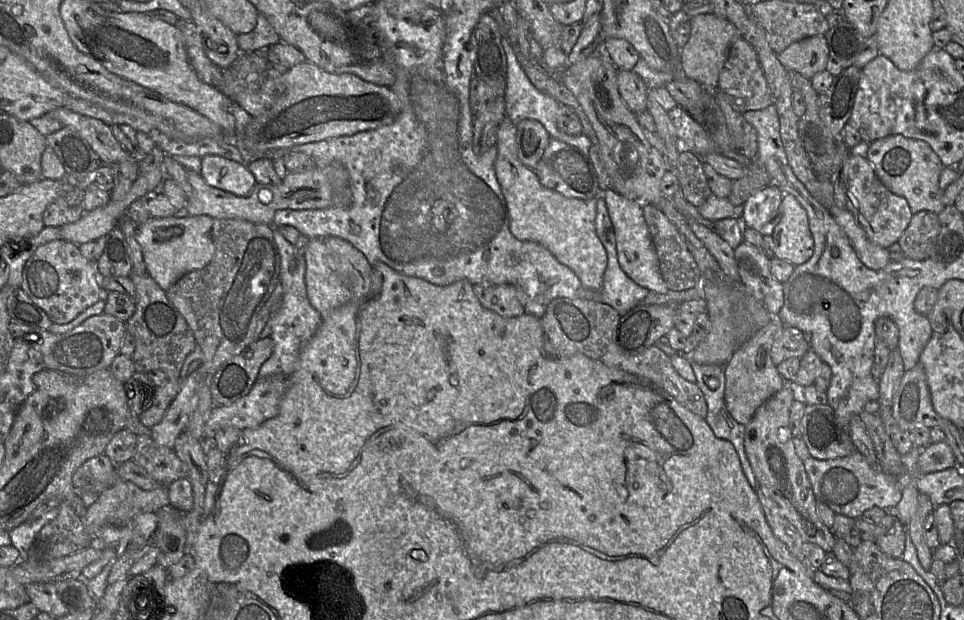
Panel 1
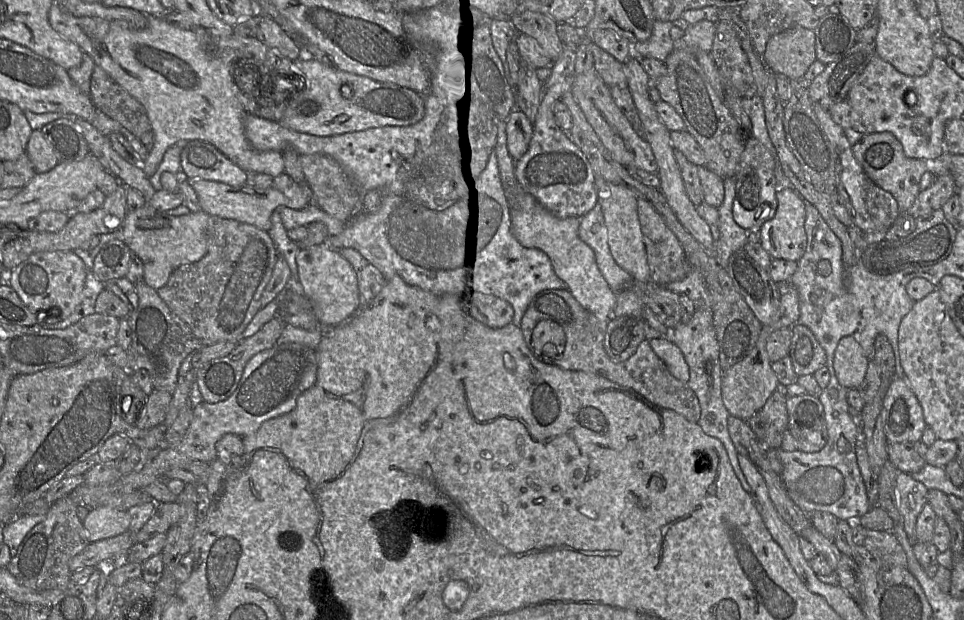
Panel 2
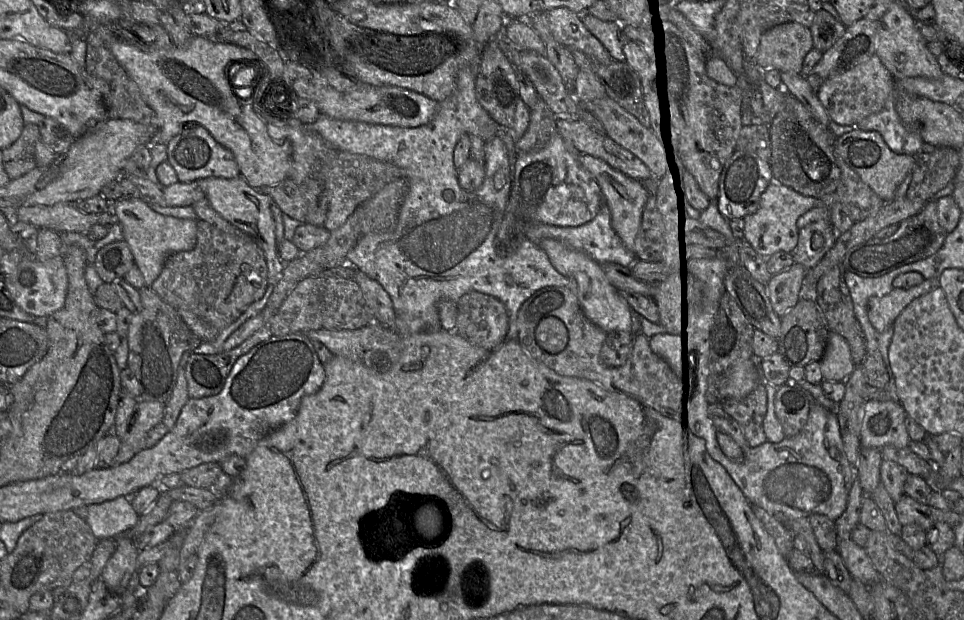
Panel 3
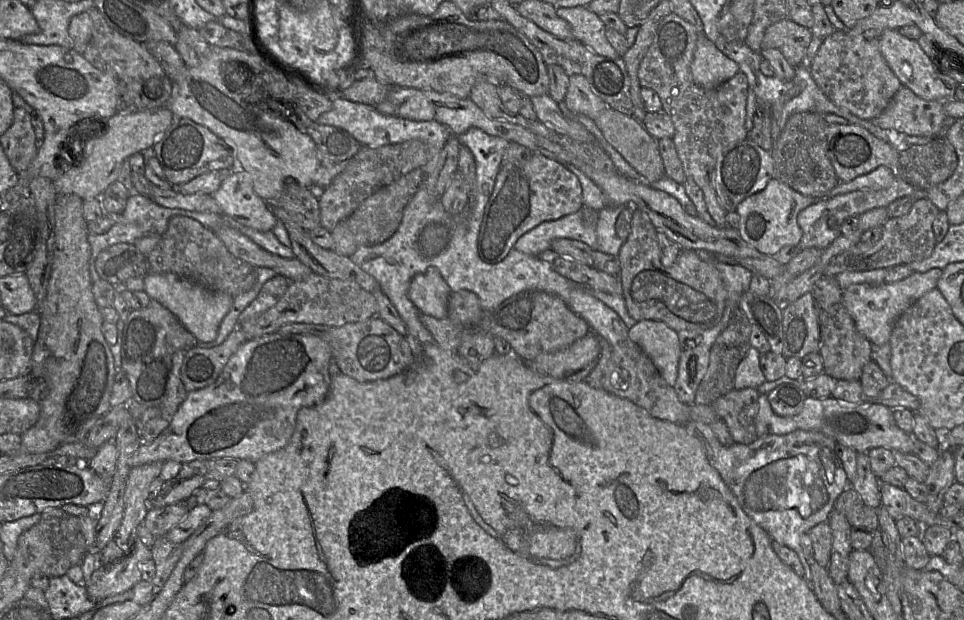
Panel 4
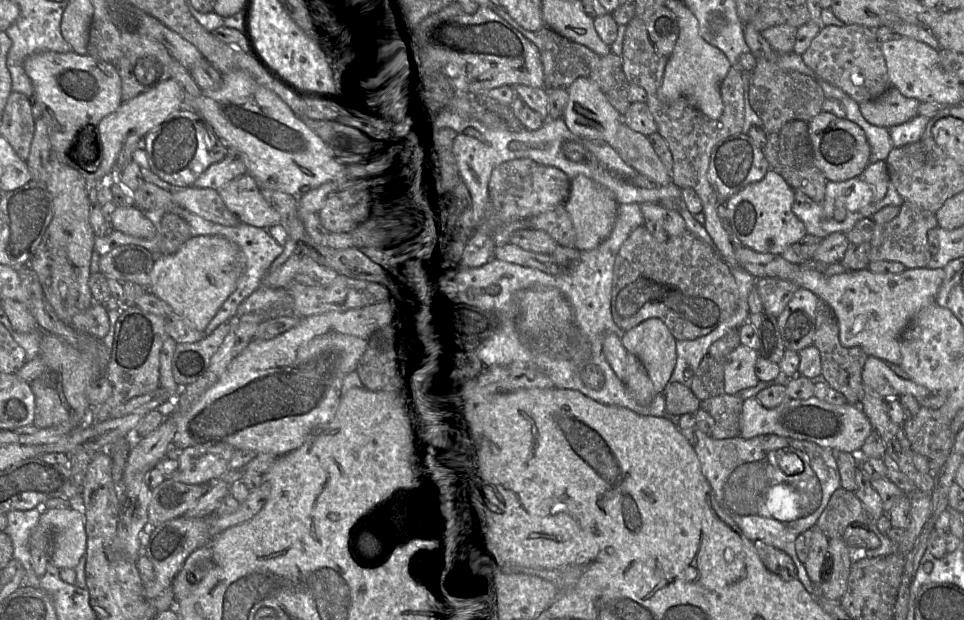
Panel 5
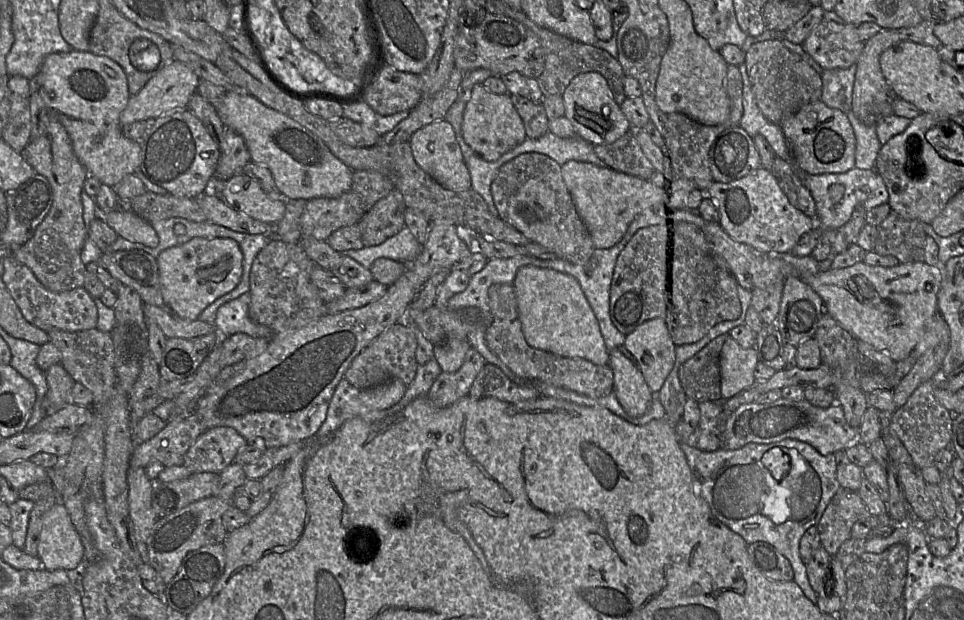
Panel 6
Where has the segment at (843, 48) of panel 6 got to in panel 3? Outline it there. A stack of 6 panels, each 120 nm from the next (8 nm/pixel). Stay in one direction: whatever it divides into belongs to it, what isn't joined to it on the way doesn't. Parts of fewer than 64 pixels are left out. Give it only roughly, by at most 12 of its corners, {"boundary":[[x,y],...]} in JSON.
{"boundary":[[874,54],[816,95],[830,119],[856,126],[896,79]]}

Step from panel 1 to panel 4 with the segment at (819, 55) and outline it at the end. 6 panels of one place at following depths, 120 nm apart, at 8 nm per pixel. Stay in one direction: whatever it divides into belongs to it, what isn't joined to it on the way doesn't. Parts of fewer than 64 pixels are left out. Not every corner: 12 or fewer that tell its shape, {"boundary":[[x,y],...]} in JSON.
{"boundary":[[782,20],[765,30],[761,49],[778,50],[801,65],[809,28]]}

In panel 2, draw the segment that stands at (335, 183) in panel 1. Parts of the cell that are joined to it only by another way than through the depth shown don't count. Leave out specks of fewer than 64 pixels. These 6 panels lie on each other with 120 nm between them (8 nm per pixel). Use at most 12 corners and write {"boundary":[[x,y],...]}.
{"boundary":[[191,181],[210,216],[269,232],[279,207],[313,203],[307,183],[283,192]]}

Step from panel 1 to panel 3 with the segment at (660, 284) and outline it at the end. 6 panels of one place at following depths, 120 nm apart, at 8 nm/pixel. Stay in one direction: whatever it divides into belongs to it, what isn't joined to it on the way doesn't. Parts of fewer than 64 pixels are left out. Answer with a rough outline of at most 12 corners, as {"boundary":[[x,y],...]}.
{"boundary":[[577,151],[598,183],[611,225],[633,252],[648,193],[606,161]]}

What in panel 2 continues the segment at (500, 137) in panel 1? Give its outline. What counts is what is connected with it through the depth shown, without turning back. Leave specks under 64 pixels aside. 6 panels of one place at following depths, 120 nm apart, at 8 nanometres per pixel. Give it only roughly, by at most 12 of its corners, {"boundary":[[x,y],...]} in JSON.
{"boundary":[[517,179],[507,187],[513,233],[542,250],[583,308],[612,317],[617,293],[581,217],[556,216]]}

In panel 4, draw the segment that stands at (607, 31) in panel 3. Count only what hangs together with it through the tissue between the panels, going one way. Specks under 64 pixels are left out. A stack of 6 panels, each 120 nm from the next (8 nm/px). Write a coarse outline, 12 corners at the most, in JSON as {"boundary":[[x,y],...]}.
{"boundary":[[587,6],[558,7],[574,40],[609,59],[623,58]]}

